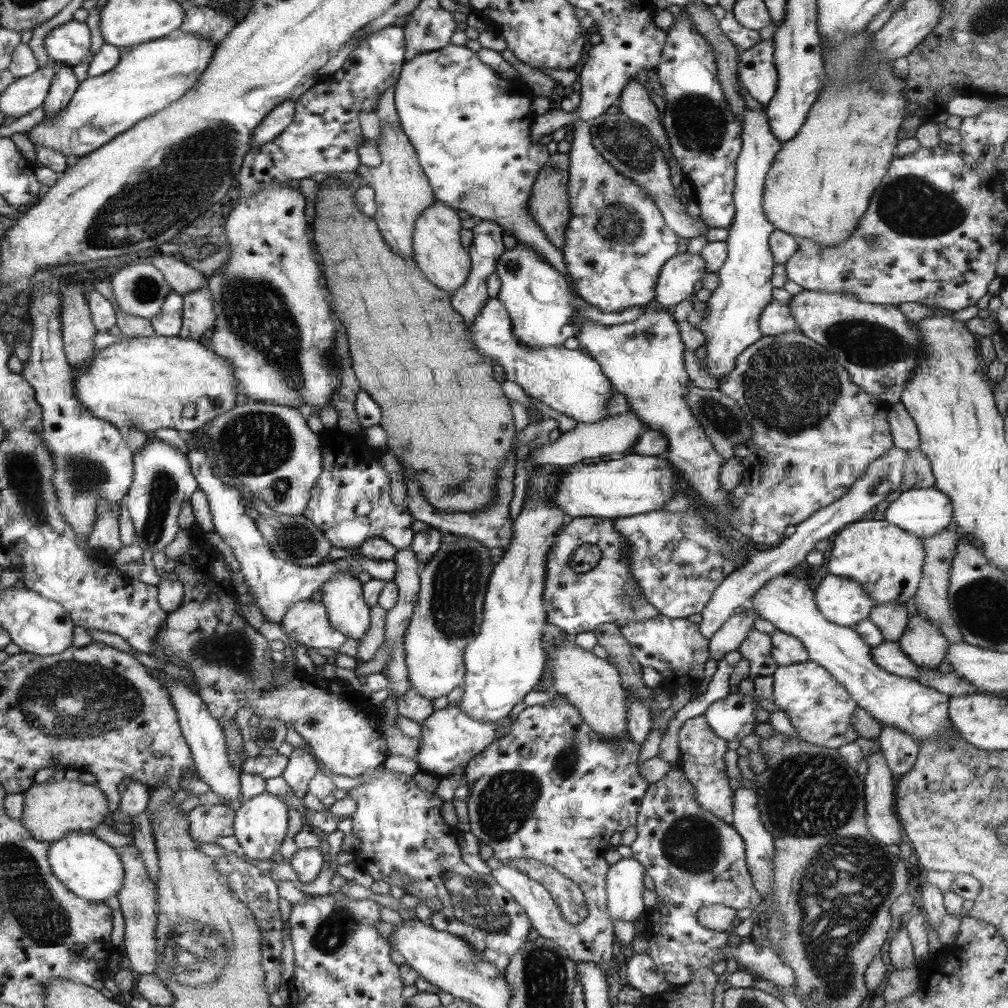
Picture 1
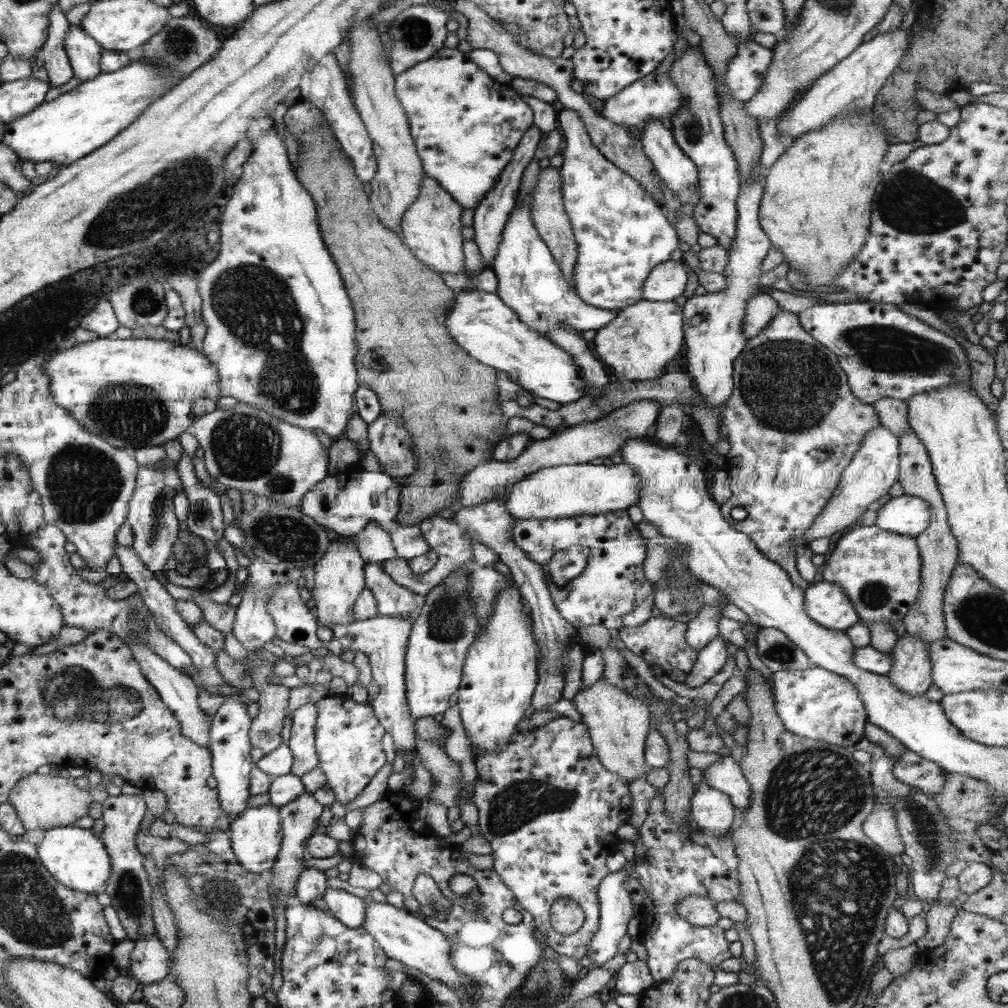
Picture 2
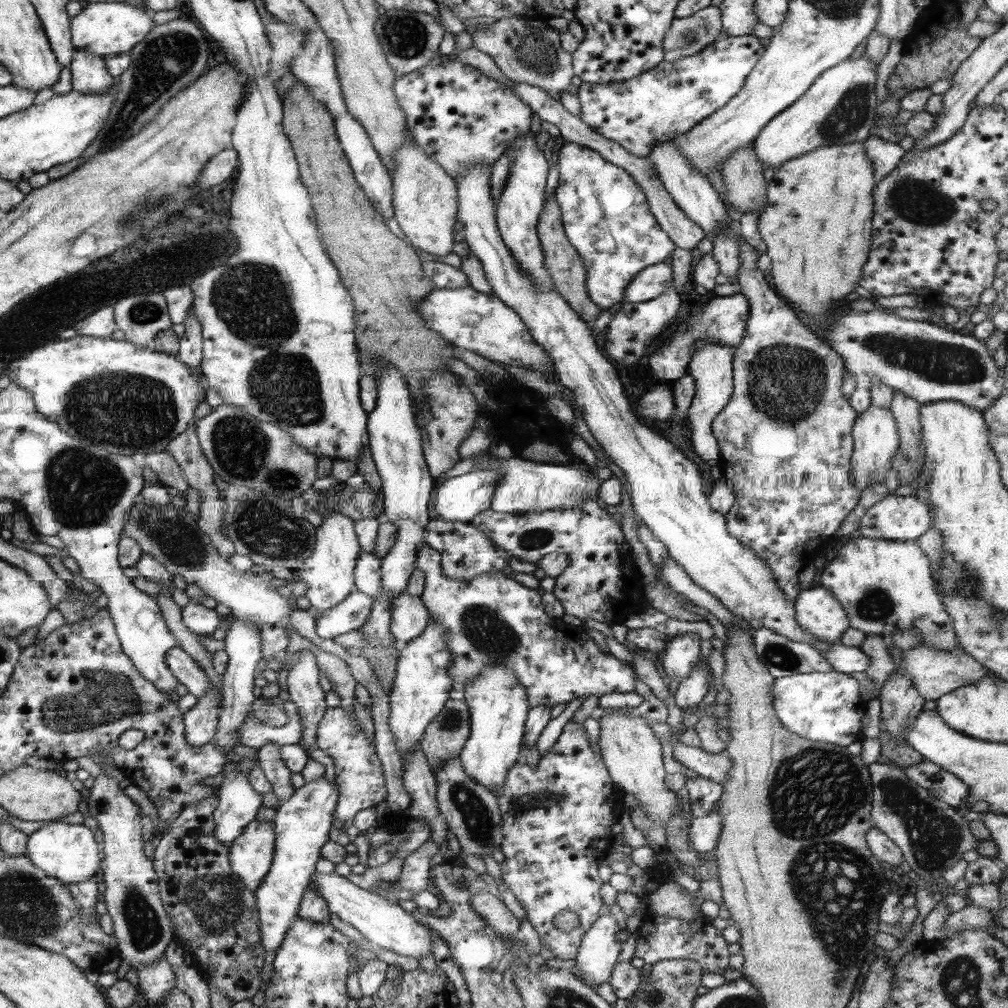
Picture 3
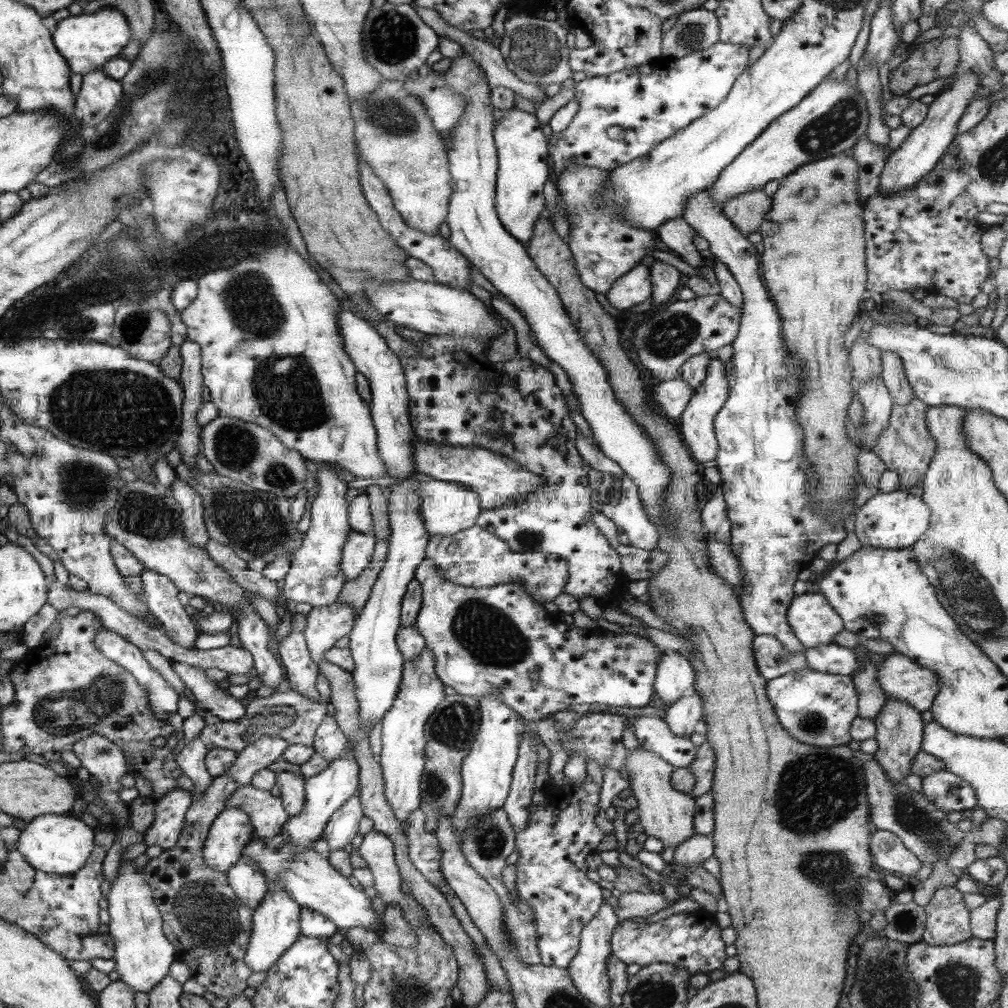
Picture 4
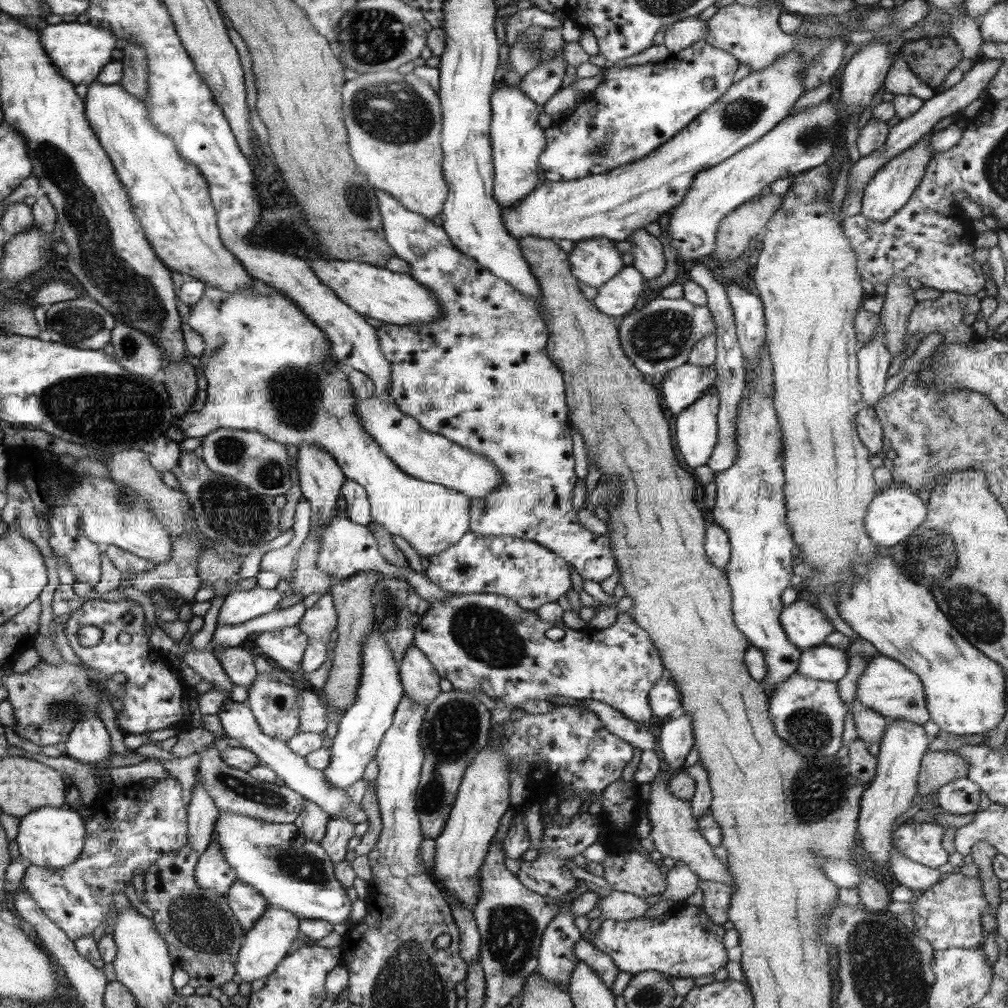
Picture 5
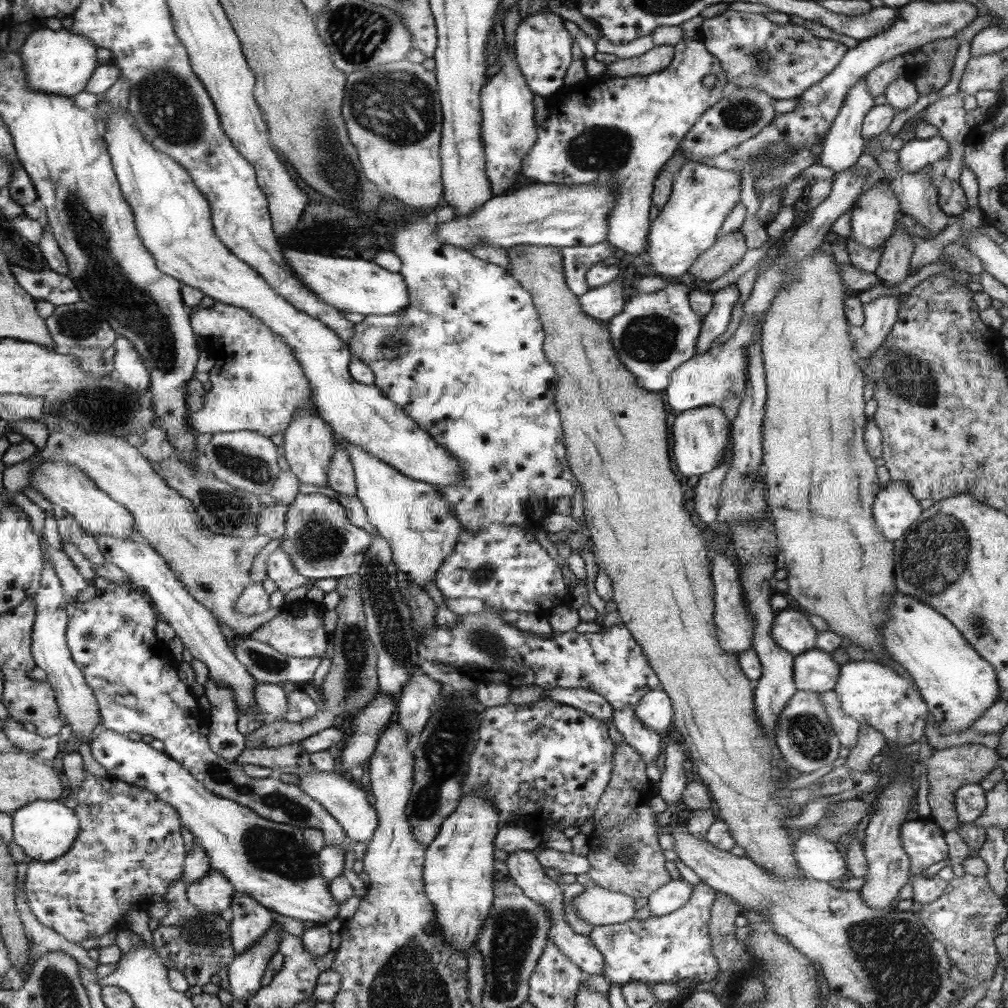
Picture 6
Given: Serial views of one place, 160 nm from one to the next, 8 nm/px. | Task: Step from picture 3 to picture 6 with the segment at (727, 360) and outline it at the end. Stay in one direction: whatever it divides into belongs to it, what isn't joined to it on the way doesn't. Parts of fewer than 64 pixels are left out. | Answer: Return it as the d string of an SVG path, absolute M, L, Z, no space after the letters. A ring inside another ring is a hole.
M716 406L692 408L688 412L678 413L674 424L672 424L672 440L674 440L674 444L672 444L672 456L674 456L674 462L676 462L676 470L680 474L683 474L685 478L689 478L695 474L700 476L704 473L709 473L720 466L722 458L726 458L724 454L726 454L726 446L728 446L730 429L731 424L728 423L724 412Z

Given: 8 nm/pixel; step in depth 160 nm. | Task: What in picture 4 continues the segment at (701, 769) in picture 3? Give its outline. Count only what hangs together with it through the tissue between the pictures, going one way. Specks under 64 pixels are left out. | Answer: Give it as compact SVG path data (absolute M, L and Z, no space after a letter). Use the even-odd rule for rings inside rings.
M637 717L634 734L640 745L659 754L676 769L688 767L697 757L698 748L692 739L676 736L661 717Z

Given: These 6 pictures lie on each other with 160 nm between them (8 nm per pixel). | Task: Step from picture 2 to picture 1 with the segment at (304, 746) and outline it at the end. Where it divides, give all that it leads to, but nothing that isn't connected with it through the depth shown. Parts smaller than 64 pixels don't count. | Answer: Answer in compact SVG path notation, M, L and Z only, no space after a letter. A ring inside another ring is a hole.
M294 748L281 774L288 786L303 800L307 788L318 773L317 758L308 749Z

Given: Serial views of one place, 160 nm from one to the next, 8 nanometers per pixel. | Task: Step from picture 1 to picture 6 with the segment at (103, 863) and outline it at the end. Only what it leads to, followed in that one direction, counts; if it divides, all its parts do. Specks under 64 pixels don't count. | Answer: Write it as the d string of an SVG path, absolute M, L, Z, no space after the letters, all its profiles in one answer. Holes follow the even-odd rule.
M35 800L12 812L13 841L22 847L30 860L49 862L60 859L73 848L82 824L77 812L56 800Z

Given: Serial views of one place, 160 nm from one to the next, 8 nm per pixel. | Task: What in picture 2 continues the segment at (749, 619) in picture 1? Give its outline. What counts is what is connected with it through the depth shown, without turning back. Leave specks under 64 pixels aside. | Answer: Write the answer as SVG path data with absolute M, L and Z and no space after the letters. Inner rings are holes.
M719 634L712 642L701 648L696 656L696 663L687 673L684 683L690 688L696 688L718 674L726 664L729 654L728 644L727 640Z

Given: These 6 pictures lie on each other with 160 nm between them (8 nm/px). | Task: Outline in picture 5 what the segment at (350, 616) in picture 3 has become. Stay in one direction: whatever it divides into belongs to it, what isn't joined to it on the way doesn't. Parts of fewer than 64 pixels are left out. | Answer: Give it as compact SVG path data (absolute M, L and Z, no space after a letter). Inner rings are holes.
M330 593L322 595L311 608L306 609L297 627L309 636L309 646L300 664L302 674L307 676L318 670L331 652L330 634L337 625L338 613Z

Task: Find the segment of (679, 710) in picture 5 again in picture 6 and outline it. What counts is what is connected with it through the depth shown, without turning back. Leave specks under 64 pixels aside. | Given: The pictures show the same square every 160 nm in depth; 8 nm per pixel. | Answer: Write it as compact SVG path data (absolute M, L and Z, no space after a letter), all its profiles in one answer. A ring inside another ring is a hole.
M662 688L645 694L636 705L635 713L645 725L660 734L673 727L673 704Z

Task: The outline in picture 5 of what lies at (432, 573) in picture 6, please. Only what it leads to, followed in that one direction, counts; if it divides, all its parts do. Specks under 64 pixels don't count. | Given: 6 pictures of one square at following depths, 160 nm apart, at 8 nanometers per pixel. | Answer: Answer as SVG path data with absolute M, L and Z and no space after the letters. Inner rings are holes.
M252 277L249 285L245 289L238 289L234 292L228 292L224 289L218 288L216 285L206 283L205 294L196 303L190 306L190 314L186 320L188 329L195 330L202 336L206 343L205 349L201 354L200 364L195 368L197 376L204 376L208 381L208 388L206 389L206 402L200 412L188 412L183 417L174 418L172 426L178 427L186 438L206 437L210 432L218 430L218 428L234 428L242 430L250 430L252 432L260 432L266 437L274 439L279 444L292 444L295 447L302 447L302 445L318 445L322 447L322 451L329 453L334 458L334 461L344 470L345 476L350 480L357 482L360 486L365 488L370 503L370 518L372 522L380 524L386 528L392 536L400 536L418 554L420 554L423 562L427 560L430 555L444 552L450 545L455 545L470 531L470 503L471 498L464 493L456 492L454 489L442 486L441 484L434 484L430 481L423 481L410 476L408 473L401 471L386 454L382 448L378 448L378 444L374 442L375 438L370 436L362 424L360 418L356 414L356 406L354 406L354 396L352 396L353 388L350 385L347 374L339 367L339 364L333 359L333 352L331 350L331 342L326 336L326 333L316 324L290 297L287 297L280 289L274 288L270 283Z

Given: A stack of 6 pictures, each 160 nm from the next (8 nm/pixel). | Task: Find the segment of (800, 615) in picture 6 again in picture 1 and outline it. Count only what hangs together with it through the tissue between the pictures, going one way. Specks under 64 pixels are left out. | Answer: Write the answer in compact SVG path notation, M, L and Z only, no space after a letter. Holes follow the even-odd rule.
M828 573L820 581L815 594L820 612L834 624L854 627L869 618L875 604L857 580Z

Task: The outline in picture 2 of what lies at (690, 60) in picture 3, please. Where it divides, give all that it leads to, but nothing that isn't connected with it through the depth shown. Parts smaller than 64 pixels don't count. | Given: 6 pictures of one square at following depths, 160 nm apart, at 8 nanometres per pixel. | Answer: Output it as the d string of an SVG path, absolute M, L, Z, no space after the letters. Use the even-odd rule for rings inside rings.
M753 40L738 42L738 51L725 72L729 97L746 102L756 96L764 84L765 74L771 68L772 59L772 49L764 48ZM652 72L605 100L604 109L600 114L624 126L638 126L642 134L643 126L648 119L658 119L669 126L671 116L681 107L682 103L685 103L683 96L669 74L667 72Z

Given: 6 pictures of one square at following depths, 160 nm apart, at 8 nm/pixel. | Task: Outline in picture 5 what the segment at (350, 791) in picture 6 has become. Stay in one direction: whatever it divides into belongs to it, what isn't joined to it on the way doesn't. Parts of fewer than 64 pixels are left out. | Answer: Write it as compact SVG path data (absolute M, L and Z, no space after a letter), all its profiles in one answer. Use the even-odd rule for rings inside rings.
M230 699L222 704L217 714L220 717L220 724L222 724L225 734L229 738L236 738L247 749L250 749L260 760L260 764L271 768L278 778L284 780L284 784L288 788L294 789L294 792L301 793L309 801L321 806L332 818L346 817L350 819L355 826L355 836L361 838L368 832L368 815L361 807L356 807L349 801L345 793L346 790L333 788L325 779L323 770L310 768L305 757L294 754L286 742L266 736L260 730L256 717L246 702L237 702Z

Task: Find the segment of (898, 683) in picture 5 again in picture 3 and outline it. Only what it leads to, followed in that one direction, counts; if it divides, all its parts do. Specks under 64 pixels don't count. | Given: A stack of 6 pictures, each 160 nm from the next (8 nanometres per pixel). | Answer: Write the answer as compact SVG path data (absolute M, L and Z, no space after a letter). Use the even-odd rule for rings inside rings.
M920 645L903 651L900 667L913 680L915 687L925 700L936 700L949 692L974 684L985 677L995 676L978 660L962 649L947 651L930 645Z

